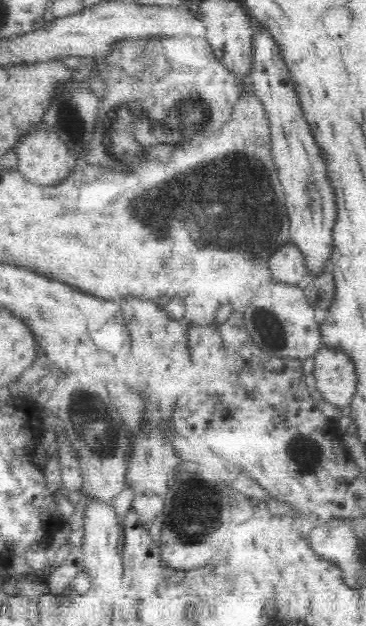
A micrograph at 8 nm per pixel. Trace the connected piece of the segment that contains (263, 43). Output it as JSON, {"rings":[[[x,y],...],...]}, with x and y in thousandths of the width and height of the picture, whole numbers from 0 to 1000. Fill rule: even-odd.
{"rings":[[[694,37],[691,102],[675,115],[683,150],[708,160],[738,192],[738,241],[768,284],[781,313],[781,339],[792,355],[792,383],[822,398],[839,428],[863,441],[896,430],[896,417],[910,403],[904,364],[921,348],[913,307],[899,296],[896,270],[861,228],[844,196],[833,193],[811,153],[784,153],[795,117],[770,91],[762,70],[735,50]],[[773,147],[773,150],[768,150]],[[822,246],[822,249],[817,249]]]}

